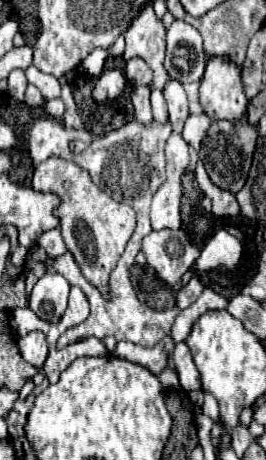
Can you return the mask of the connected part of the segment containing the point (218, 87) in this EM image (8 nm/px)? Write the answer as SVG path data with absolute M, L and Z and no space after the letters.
M210 56L200 82L200 102L212 120L238 120L248 100L242 94L240 70L230 56Z

